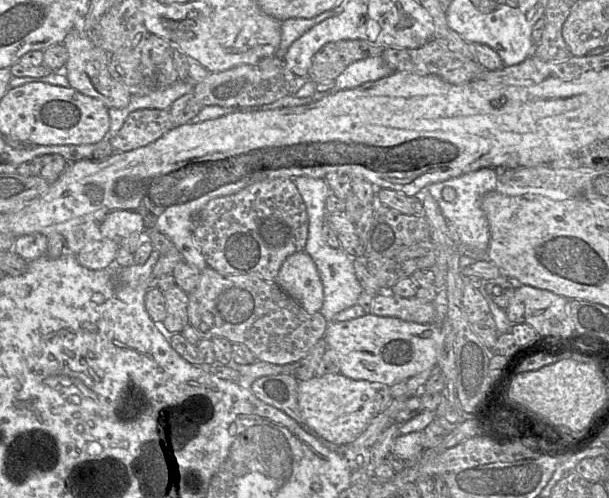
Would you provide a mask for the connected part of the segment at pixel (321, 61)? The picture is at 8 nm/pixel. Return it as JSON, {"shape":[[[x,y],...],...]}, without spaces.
{"shape":[[[339,40],[322,46],[312,57],[307,77],[316,85],[335,79],[352,63],[381,55],[385,48],[365,40]]]}

